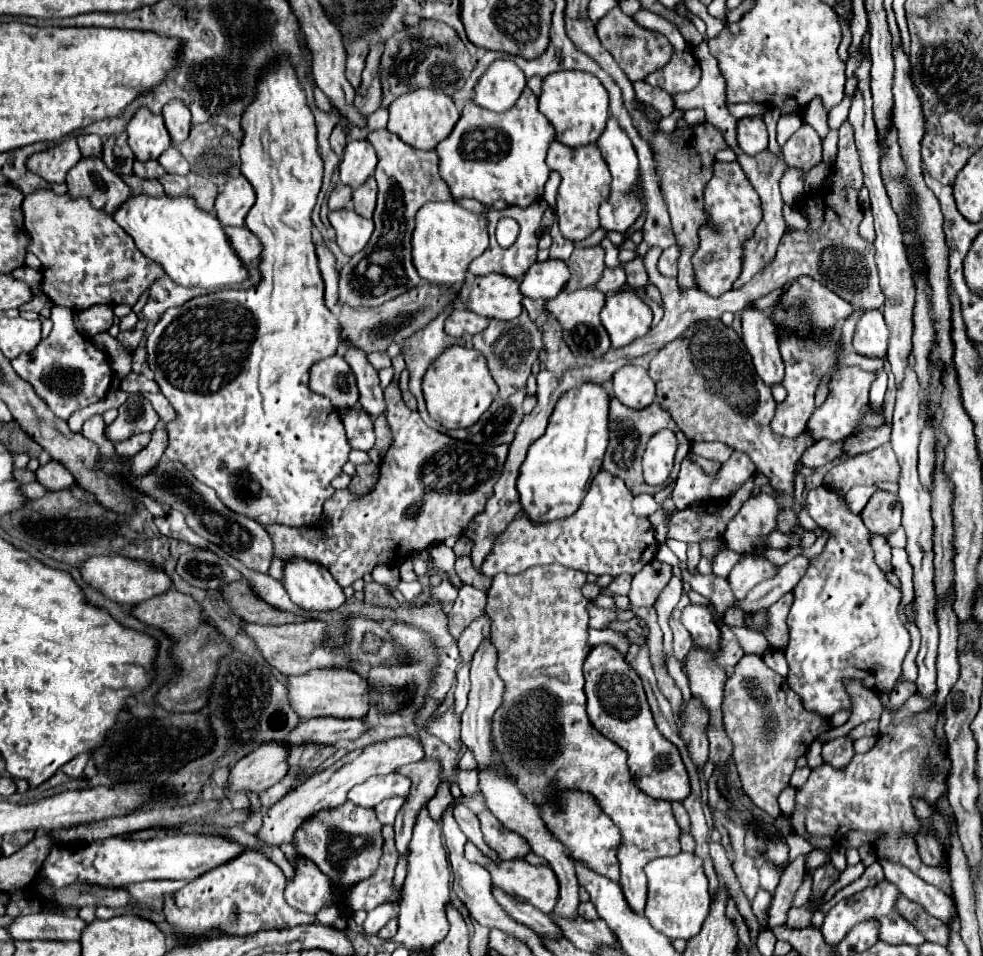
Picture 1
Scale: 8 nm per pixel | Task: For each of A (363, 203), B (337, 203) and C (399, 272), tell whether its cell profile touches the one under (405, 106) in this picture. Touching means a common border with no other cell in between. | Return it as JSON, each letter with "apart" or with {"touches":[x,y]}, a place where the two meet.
{"A":"apart","B":"apart","C":{"touches":[408,143]}}

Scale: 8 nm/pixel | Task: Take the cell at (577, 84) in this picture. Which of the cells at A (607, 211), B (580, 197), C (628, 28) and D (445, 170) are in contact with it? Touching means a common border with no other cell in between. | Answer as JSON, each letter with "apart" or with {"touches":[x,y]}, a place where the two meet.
{"A":{"touches":[604,129]},"B":{"touches":[574,147]},"C":"apart","D":{"touches":[546,118]}}

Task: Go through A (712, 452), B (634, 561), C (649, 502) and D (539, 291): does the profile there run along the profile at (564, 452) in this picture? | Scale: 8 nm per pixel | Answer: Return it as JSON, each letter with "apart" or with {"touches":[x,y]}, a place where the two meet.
{"A":"apart","B":{"touches":[563,517]},"C":"apart","D":"apart"}

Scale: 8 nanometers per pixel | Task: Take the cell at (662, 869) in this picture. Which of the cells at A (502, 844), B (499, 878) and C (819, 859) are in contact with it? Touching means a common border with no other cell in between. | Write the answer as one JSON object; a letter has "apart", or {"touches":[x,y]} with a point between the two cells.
{"A":"apart","B":"apart","C":"apart"}

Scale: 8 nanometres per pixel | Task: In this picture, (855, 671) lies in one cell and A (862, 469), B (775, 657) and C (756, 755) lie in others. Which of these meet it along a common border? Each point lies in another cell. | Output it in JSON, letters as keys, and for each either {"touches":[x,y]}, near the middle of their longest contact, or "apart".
{"A":{"touches":[834,490]},"B":{"touches":[786,663]},"C":{"touches":[801,701]}}

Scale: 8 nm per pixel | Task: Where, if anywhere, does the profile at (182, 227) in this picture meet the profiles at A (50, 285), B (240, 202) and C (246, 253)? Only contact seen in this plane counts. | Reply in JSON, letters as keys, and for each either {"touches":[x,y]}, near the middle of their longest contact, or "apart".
{"A":{"touches":[136,246]},"B":{"touches":[217,219]},"C":{"touches":[231,247]}}

